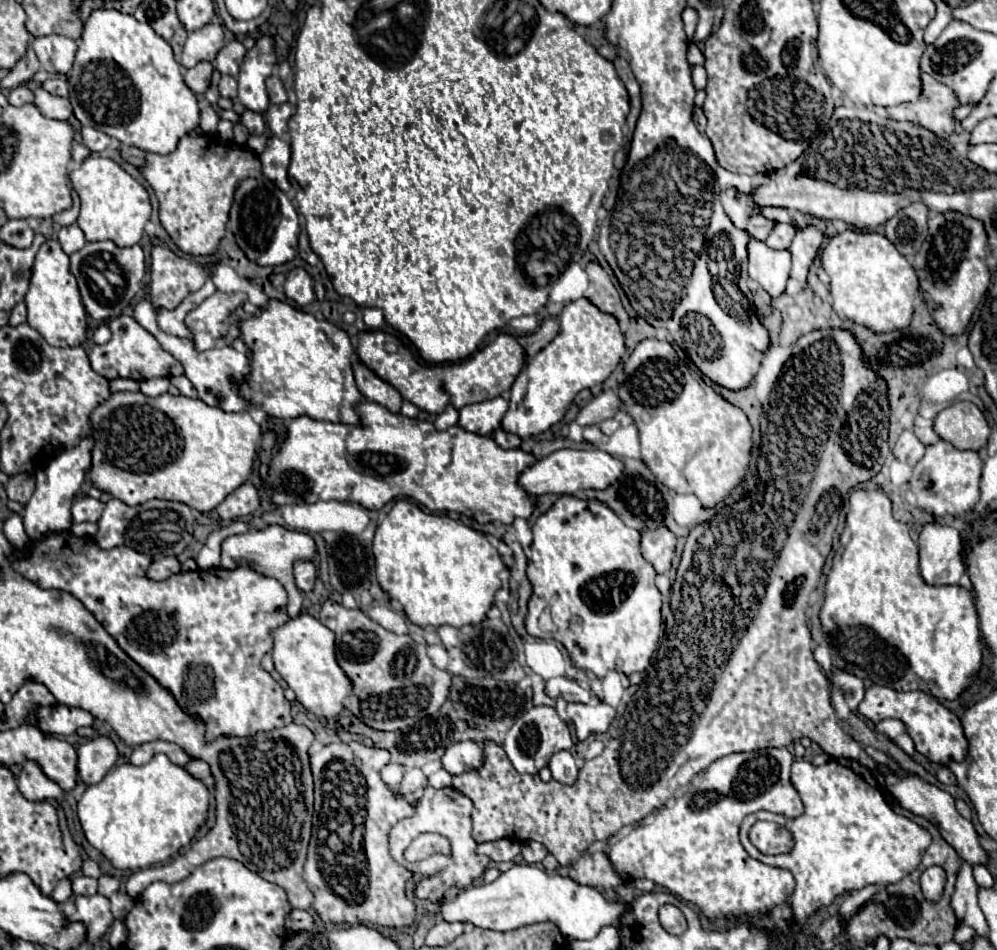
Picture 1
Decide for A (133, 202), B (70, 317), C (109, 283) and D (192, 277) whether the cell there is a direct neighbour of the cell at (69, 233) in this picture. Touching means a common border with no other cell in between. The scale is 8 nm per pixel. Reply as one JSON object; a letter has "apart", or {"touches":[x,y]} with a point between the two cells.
{"A":{"touches":[81,231]},"B":{"touches":[61,246]},"C":{"touches":[78,250]},"D":"apart"}

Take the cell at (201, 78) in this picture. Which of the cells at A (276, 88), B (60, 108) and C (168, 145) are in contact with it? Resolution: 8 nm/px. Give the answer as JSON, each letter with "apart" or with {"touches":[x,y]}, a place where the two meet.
{"A":"apart","B":"apart","C":{"touches":[187,84]}}

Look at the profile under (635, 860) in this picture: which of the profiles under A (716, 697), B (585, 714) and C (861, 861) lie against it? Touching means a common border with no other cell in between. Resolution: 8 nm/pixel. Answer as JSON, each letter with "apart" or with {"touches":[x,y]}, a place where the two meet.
{"A":{"touches":[743,751]},"B":"apart","C":{"touches":[779,814]}}

